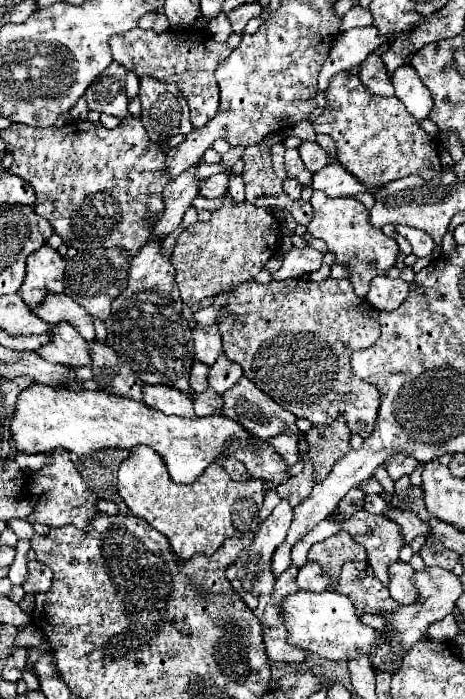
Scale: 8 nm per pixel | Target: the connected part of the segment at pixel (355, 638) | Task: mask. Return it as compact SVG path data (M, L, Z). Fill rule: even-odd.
M297 590L295 594L289 594L281 600L281 618L287 628L287 642L291 646L297 646L301 650L319 654L327 660L349 660L357 658L359 652L367 654L371 652L371 646L377 644L377 656L375 664L383 662L383 658L389 654L387 642L377 634L377 630L365 626L359 616L355 614L355 608L351 606L351 600L339 592L311 592Z

